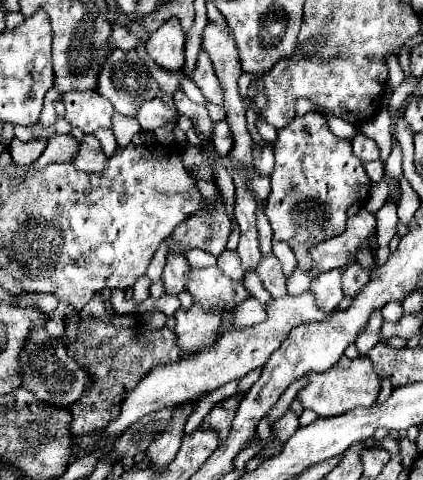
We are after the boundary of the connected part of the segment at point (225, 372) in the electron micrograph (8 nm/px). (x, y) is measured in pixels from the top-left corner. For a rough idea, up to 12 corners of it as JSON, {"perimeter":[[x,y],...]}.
{"perimeter":[[311,293],[267,305],[269,319],[229,329],[189,359],[157,365],[101,435],[197,399],[263,367],[301,323],[329,313]]}

